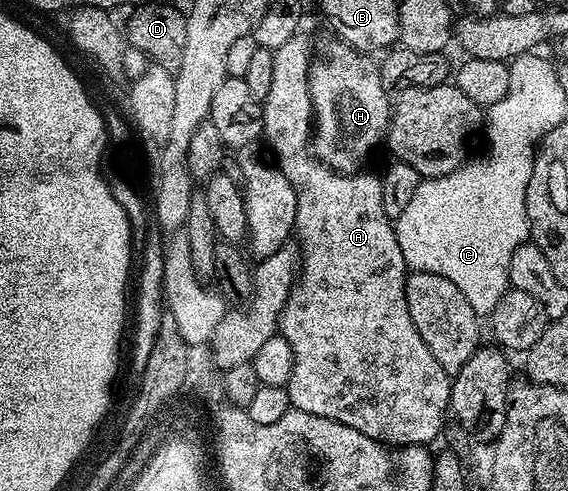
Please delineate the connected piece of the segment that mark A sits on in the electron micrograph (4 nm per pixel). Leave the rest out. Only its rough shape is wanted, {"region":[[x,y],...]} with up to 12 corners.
{"region":[[310,40],[262,135],[296,190],[291,409],[433,445],[451,373],[408,314],[382,176],[312,151]]}

